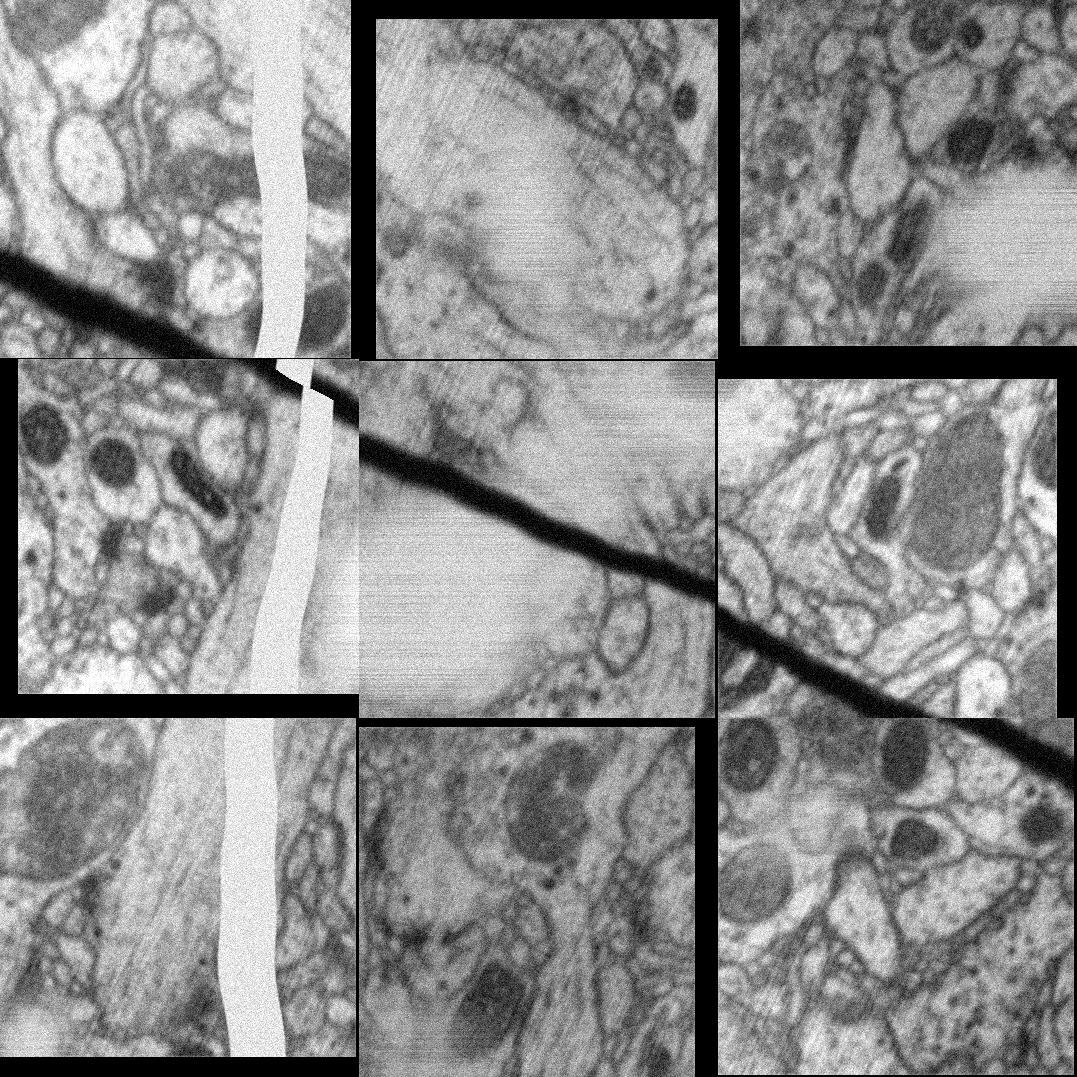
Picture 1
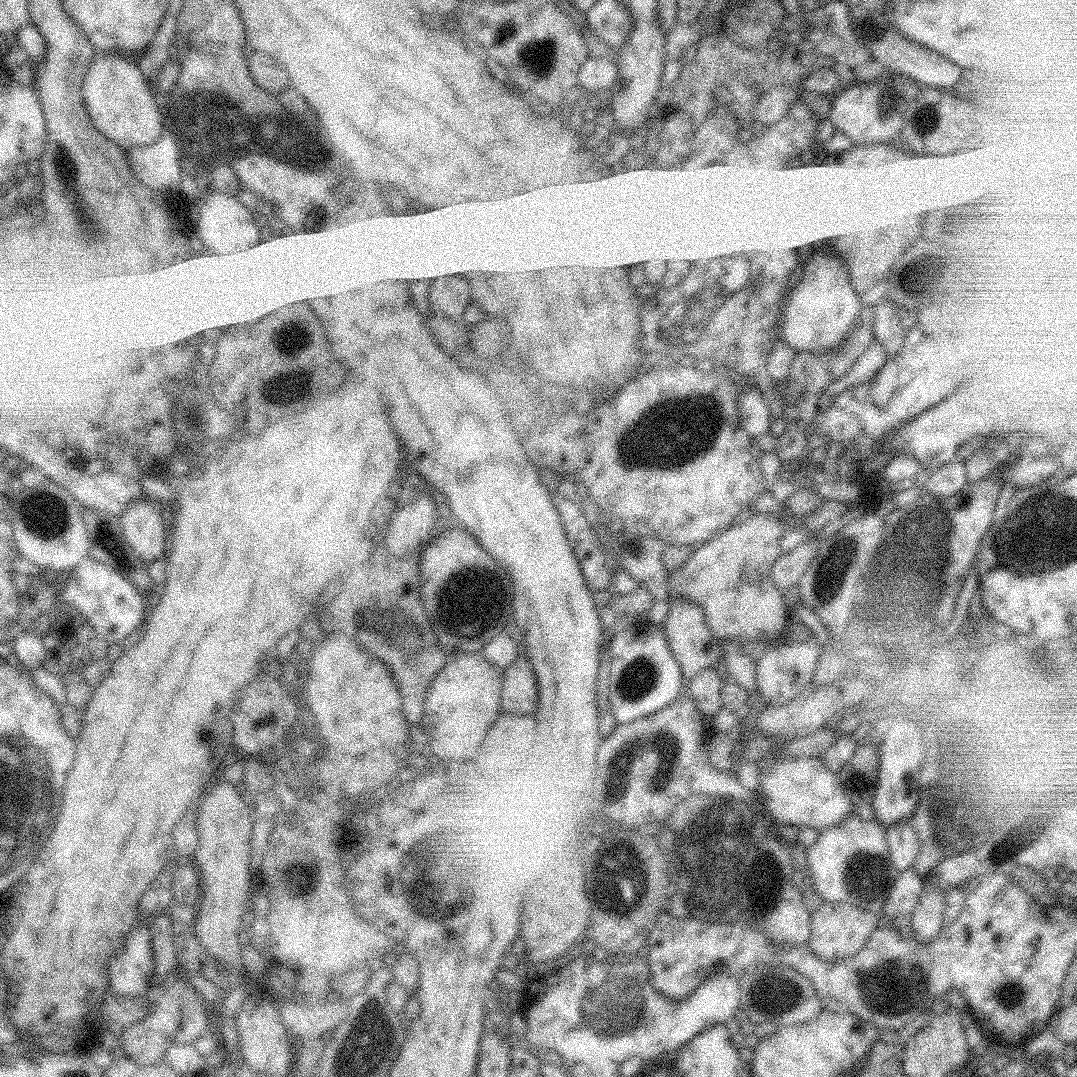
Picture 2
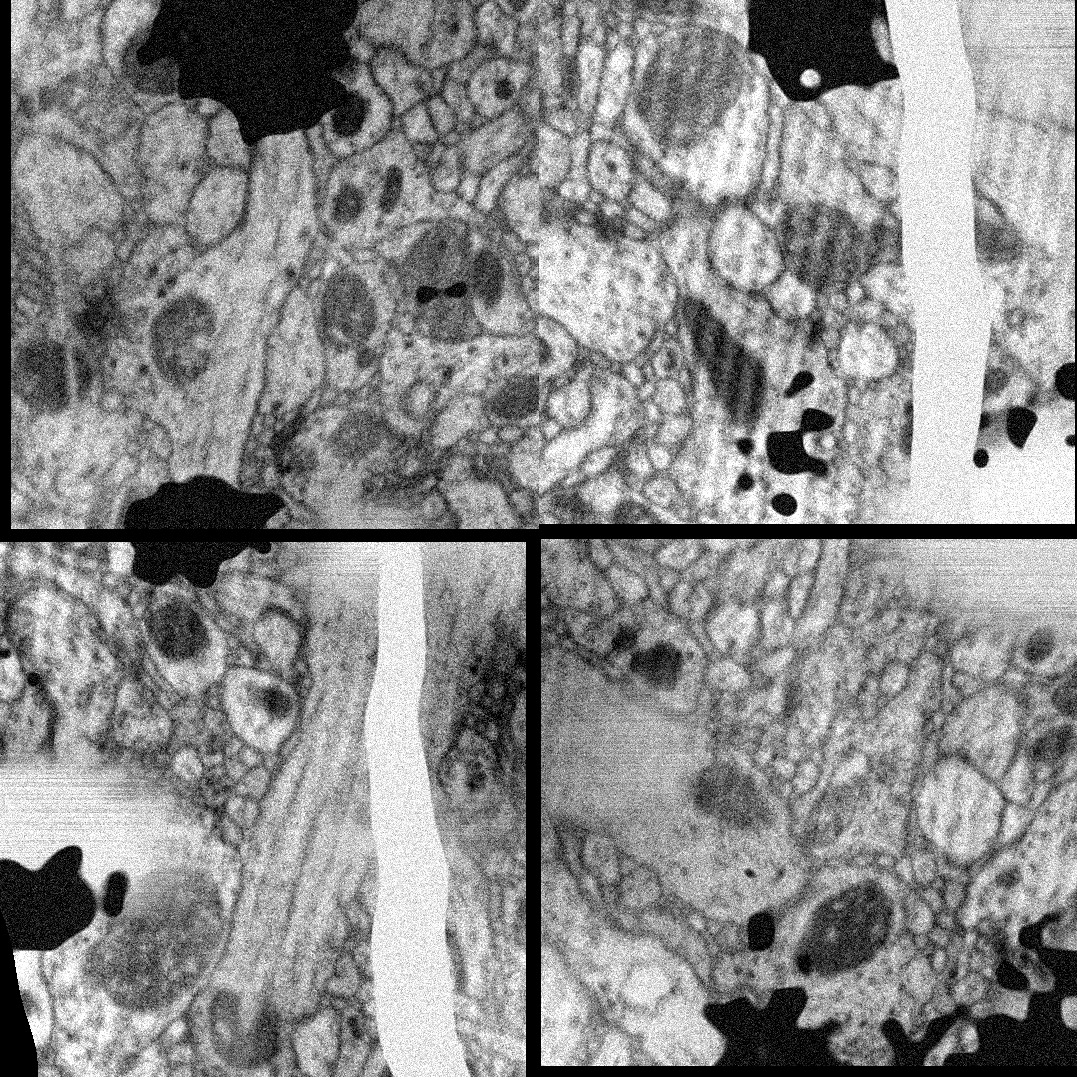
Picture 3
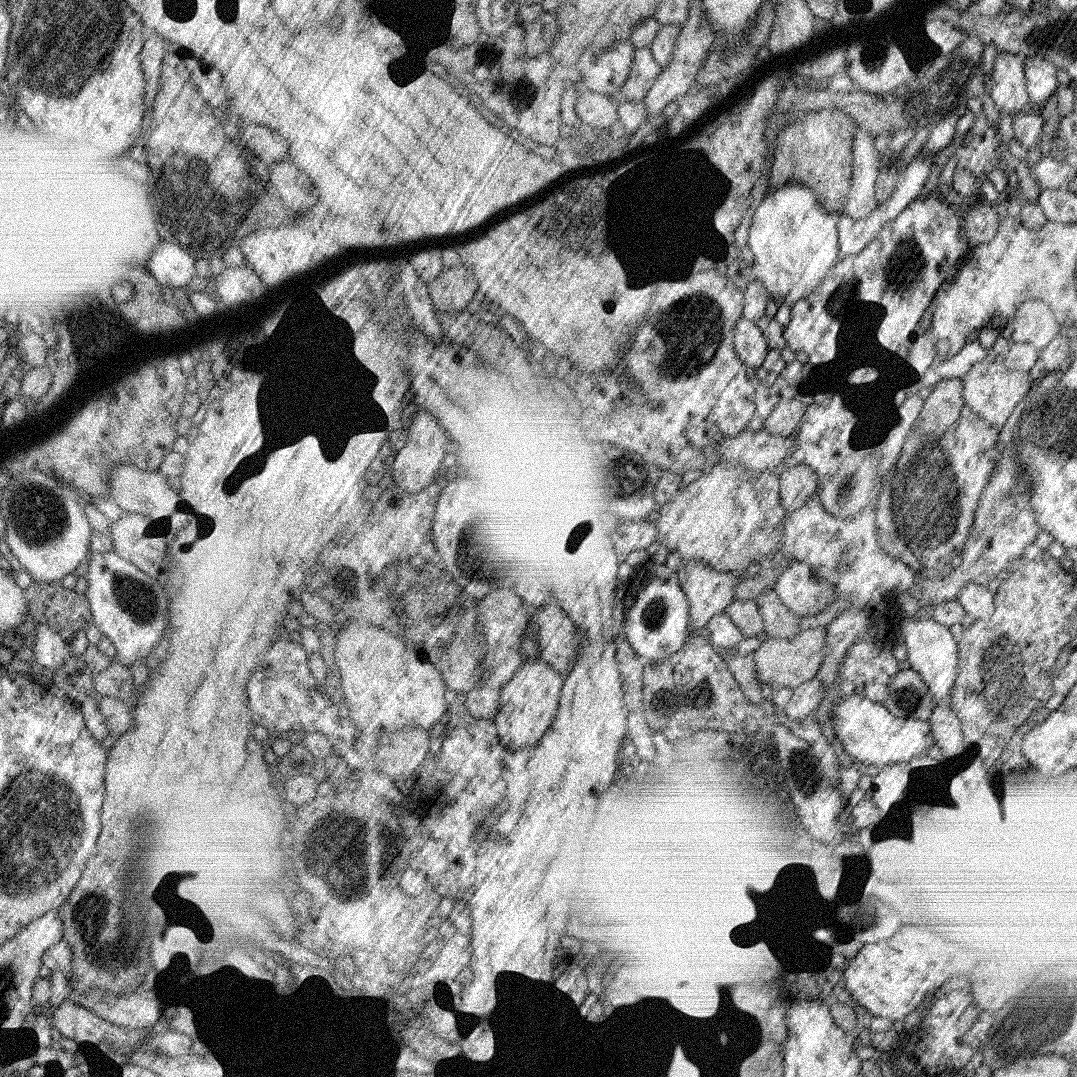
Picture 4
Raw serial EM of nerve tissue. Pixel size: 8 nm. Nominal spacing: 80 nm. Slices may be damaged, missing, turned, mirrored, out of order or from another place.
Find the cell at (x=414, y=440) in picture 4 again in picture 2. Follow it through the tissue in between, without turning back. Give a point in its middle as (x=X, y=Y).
(x=410, y=529)

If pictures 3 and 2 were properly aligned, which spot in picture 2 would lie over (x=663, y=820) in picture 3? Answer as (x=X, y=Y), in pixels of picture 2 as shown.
(x=522, y=283)

